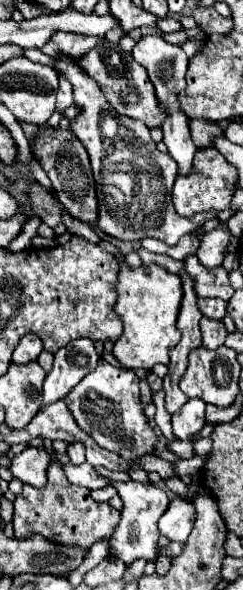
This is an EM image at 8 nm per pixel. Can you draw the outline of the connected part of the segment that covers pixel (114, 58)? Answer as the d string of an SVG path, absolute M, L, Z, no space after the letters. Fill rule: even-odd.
M105 42L103 46L97 46L93 48L91 52L87 52L81 60L79 60L81 68L91 76L95 78L101 88L103 88L103 94L107 96L109 104L123 116L129 116L129 118L135 118L135 120L141 120L145 122L149 128L161 128L161 122L165 120L167 116L167 110L161 108L159 104L159 98L155 96L155 86L151 84L149 76L147 76L147 70L137 64L129 52L125 52L119 44L111 44L111 42Z

